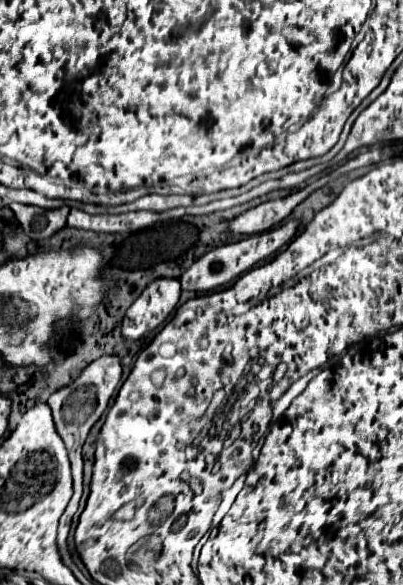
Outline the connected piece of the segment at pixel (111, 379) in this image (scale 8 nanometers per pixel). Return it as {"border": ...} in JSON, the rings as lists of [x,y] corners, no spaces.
{"border":[[[105,354],[97,360],[93,360],[89,366],[85,366],[79,376],[69,384],[69,386],[63,386],[59,388],[57,392],[53,392],[47,400],[47,404],[51,406],[53,410],[53,416],[55,416],[55,426],[57,426],[57,432],[59,436],[63,438],[65,446],[67,446],[67,452],[69,452],[69,460],[71,460],[71,470],[73,470],[73,488],[75,488],[75,494],[65,510],[65,514],[61,516],[61,522],[59,522],[59,536],[57,536],[57,546],[59,546],[59,552],[61,552],[61,558],[63,558],[63,564],[73,568],[75,562],[71,560],[71,554],[69,554],[69,548],[67,548],[67,536],[69,536],[69,530],[71,530],[71,520],[79,508],[79,500],[81,500],[81,484],[83,484],[83,456],[81,456],[81,448],[83,448],[83,442],[91,430],[91,426],[101,418],[101,414],[105,412],[107,404],[109,404],[109,398],[113,394],[113,390],[117,388],[121,380],[121,362],[117,358],[117,354]]]}

